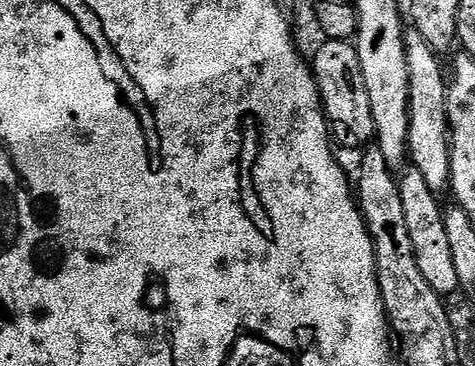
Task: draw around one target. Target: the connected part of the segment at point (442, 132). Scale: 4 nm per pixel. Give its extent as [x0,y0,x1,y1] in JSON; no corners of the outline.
[403,31,451,193]

